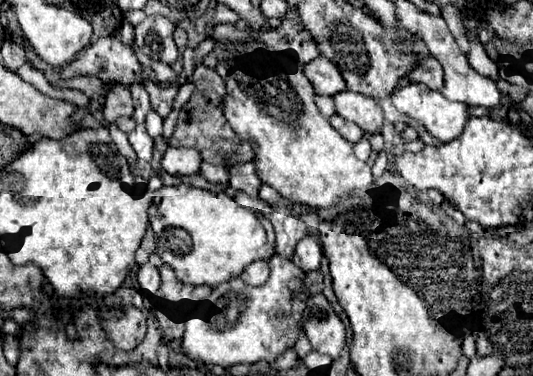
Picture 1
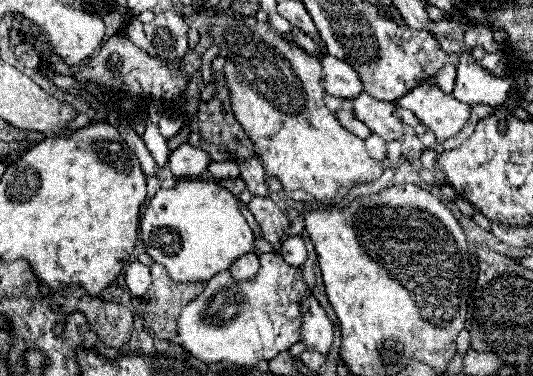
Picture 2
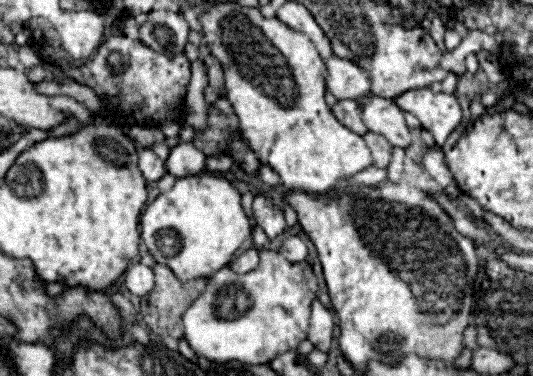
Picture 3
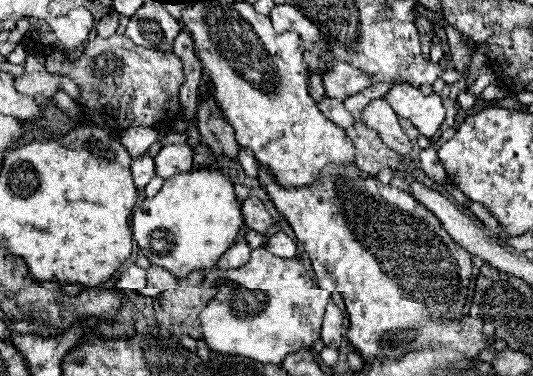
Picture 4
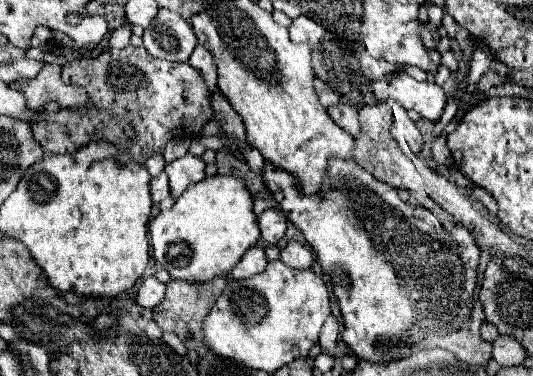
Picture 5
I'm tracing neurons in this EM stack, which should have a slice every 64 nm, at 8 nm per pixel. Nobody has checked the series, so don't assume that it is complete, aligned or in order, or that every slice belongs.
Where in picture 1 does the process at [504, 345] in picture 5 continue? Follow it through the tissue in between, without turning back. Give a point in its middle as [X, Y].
[481, 369]

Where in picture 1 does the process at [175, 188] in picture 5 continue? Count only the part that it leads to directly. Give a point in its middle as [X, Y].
[178, 162]

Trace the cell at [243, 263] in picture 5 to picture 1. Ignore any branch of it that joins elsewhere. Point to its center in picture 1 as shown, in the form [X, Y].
[256, 274]

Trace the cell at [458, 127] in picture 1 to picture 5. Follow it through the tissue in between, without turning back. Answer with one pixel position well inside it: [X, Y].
[429, 100]

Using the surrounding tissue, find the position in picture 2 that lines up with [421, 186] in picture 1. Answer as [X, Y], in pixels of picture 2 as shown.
[432, 186]

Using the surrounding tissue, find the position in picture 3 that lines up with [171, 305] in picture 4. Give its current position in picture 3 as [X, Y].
[161, 304]

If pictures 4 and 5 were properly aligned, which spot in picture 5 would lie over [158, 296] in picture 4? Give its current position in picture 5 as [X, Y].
[153, 305]

